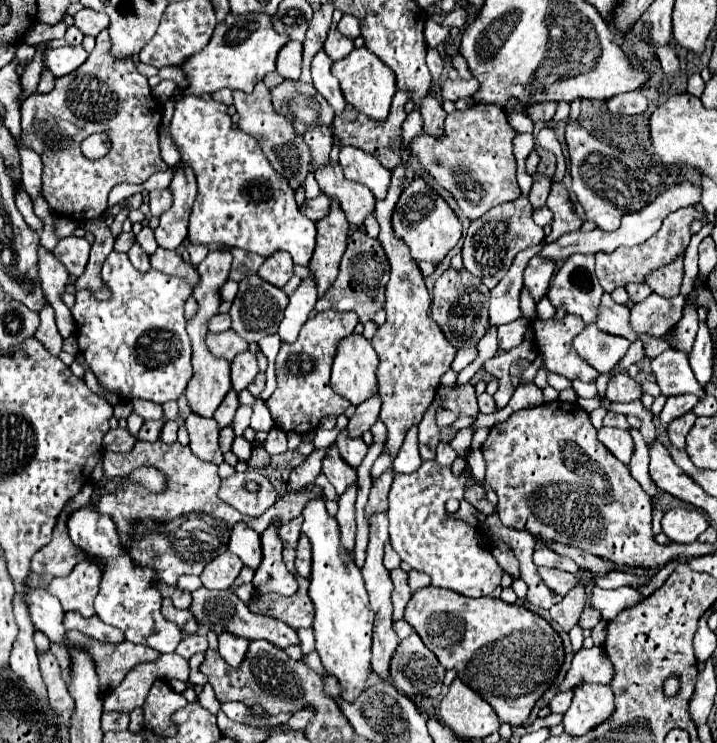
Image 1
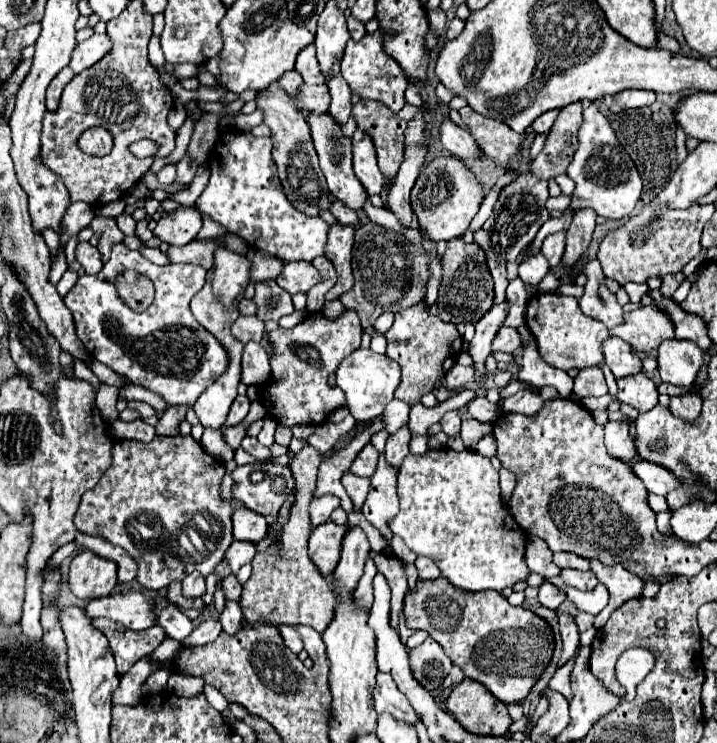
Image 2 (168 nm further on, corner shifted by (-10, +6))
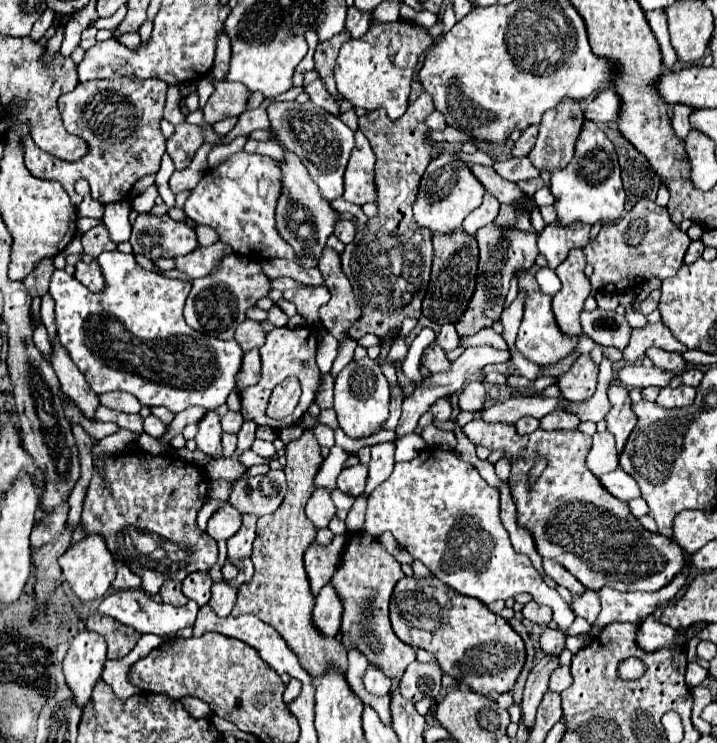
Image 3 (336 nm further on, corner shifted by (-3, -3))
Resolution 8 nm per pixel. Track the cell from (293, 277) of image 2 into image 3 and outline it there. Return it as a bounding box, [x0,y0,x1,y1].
[283,286,329,324]

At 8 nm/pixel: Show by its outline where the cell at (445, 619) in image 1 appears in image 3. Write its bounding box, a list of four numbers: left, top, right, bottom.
[389,576,525,694]

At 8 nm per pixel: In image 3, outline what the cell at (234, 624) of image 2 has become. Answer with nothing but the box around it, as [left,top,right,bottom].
[209,580,237,614]

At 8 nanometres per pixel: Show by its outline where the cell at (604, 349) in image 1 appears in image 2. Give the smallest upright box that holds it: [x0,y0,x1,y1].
[602,337,642,379]

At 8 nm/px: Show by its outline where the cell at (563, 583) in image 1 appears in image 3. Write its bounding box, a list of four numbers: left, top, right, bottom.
[573,590,601,624]

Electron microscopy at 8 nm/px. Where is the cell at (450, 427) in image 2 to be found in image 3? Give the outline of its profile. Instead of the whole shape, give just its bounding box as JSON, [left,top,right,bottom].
[431,398,451,422]

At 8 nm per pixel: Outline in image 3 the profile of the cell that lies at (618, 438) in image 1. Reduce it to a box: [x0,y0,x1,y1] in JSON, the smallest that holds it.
[587,432,619,476]

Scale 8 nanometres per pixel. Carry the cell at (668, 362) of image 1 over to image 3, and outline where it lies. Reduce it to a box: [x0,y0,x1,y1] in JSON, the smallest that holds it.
[645,348,685,374]

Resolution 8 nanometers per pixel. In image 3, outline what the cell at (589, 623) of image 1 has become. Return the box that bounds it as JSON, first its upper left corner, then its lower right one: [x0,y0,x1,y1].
[539,628,565,656]

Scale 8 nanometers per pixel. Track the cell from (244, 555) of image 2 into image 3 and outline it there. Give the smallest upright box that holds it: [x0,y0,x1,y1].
[227,514,257,560]

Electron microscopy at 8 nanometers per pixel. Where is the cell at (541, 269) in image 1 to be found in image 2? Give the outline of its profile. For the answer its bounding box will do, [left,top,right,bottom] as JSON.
[542,233,564,267]

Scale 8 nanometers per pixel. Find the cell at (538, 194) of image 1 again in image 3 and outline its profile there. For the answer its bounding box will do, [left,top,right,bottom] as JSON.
[529,98,583,170]

